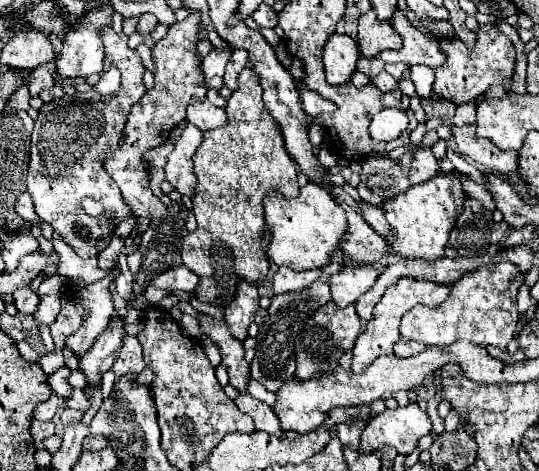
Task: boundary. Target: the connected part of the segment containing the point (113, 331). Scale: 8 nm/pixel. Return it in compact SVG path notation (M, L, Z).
M114 312L108 328L98 336L94 346L80 358L80 370L84 372L86 380L90 380L92 384L100 384L102 372L108 370L118 358L124 336L124 318Z

